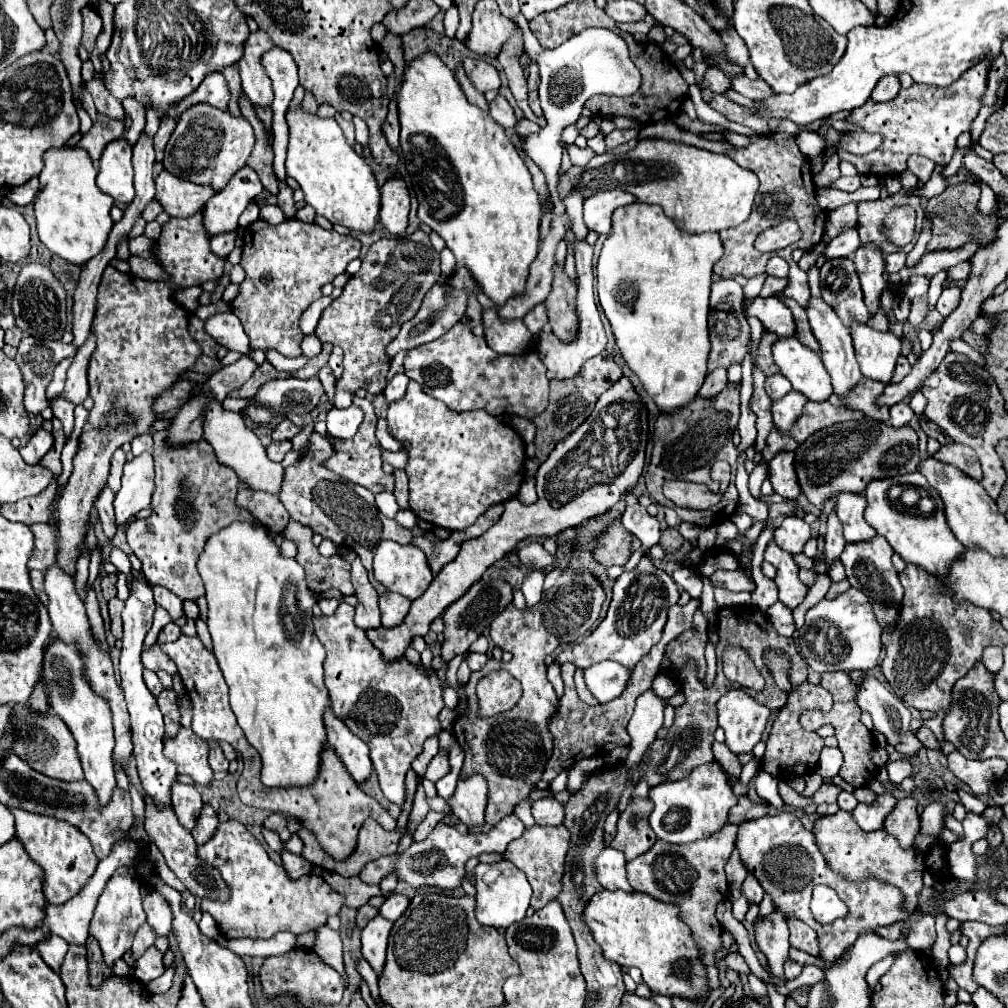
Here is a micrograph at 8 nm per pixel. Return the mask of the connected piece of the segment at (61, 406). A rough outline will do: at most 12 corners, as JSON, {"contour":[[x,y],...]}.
{"contour":[[63,396],[51,402],[65,436],[73,432],[73,406]]}

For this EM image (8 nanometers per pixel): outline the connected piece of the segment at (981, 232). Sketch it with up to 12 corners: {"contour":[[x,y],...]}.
{"contour":[[949,186],[929,198],[927,250],[989,244],[997,212],[981,216],[981,188]]}

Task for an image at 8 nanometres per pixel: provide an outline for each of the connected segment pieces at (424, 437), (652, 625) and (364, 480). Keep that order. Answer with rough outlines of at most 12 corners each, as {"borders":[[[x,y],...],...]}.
{"borders":[[[411,380],[389,404],[413,514],[463,530],[523,482],[523,440]],[[643,556],[615,580],[605,620],[557,654],[633,668],[661,638],[679,586]],[[367,398],[365,412],[349,440],[335,442],[325,464],[331,472],[373,494],[393,492],[395,476],[381,468],[375,438],[377,414]]]}

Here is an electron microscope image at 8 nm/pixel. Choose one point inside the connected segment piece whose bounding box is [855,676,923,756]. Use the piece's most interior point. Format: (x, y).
(890, 716)

